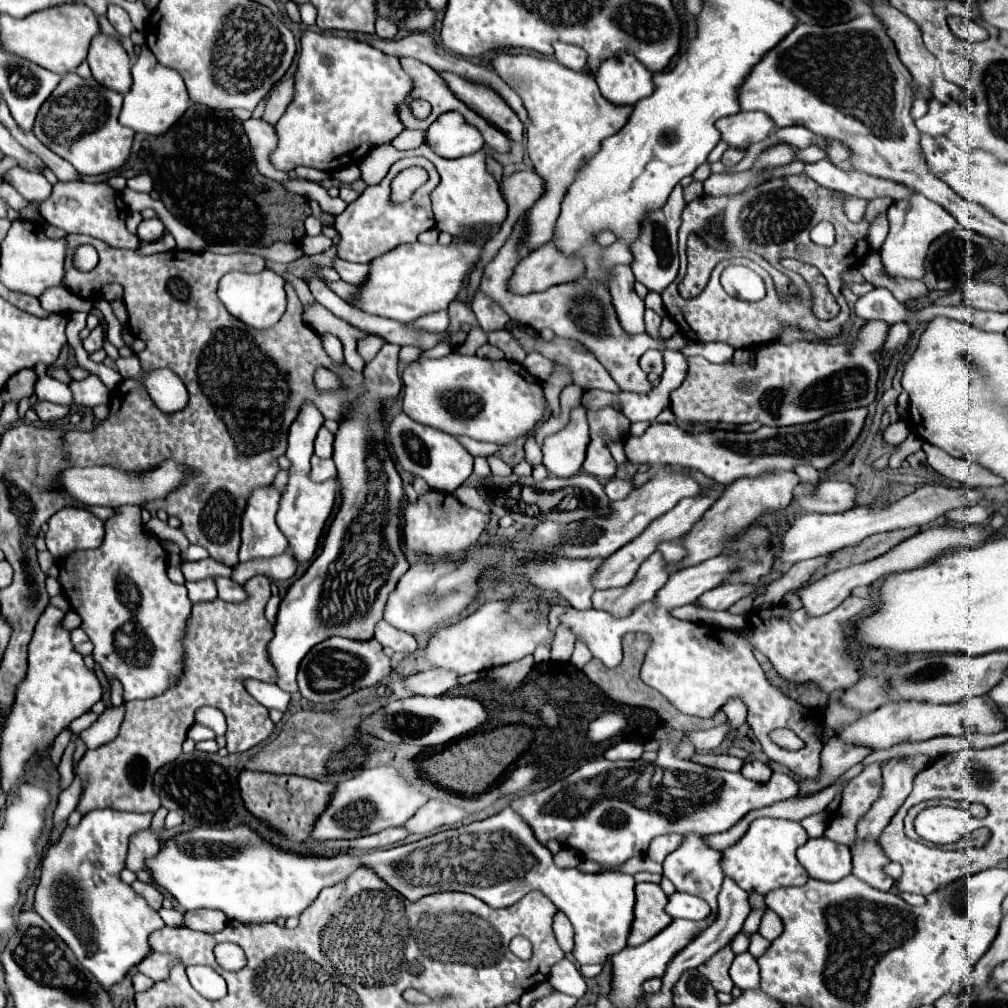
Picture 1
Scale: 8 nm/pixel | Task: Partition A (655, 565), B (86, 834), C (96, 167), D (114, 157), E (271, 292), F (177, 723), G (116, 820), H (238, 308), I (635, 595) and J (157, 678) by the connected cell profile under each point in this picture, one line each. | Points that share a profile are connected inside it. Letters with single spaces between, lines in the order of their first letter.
A I
B G
C D
E H
F
J

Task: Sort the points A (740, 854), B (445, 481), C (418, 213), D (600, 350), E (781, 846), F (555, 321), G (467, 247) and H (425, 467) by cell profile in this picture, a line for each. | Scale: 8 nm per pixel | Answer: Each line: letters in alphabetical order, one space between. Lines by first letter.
A E
B H
C
D F
G

